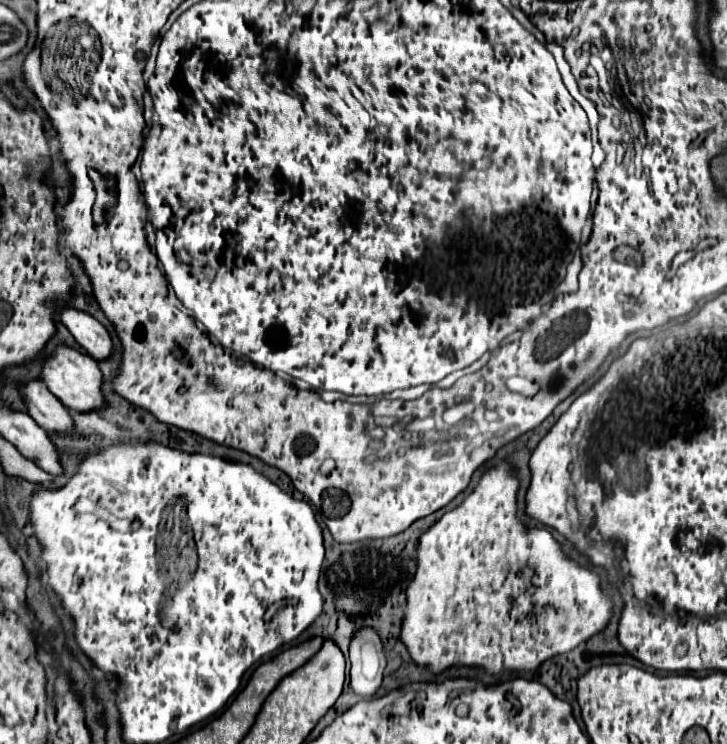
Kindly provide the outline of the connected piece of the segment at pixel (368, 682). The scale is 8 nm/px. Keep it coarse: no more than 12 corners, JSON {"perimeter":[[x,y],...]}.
{"perimeter":[[360,627],[350,637],[350,683],[372,697],[386,667],[376,629]]}

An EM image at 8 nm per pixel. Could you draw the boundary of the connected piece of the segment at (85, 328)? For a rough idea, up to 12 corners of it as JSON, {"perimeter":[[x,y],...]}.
{"perimeter":[[64,307],[62,323],[96,361],[110,359],[108,329],[84,311]]}

